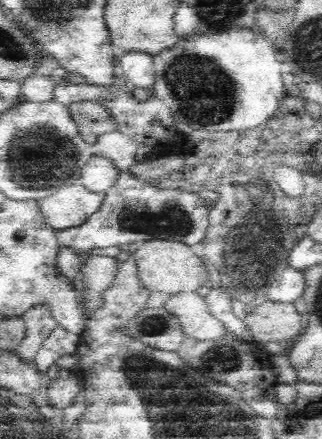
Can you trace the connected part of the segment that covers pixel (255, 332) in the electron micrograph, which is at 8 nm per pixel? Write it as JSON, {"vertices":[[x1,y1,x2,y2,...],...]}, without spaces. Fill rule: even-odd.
{"vertices":[[268,299,252,307,244,321,249,336,259,345,275,342,286,347,284,341,290,339,290,343,293,342,303,333,305,326,305,316,293,304]]}

